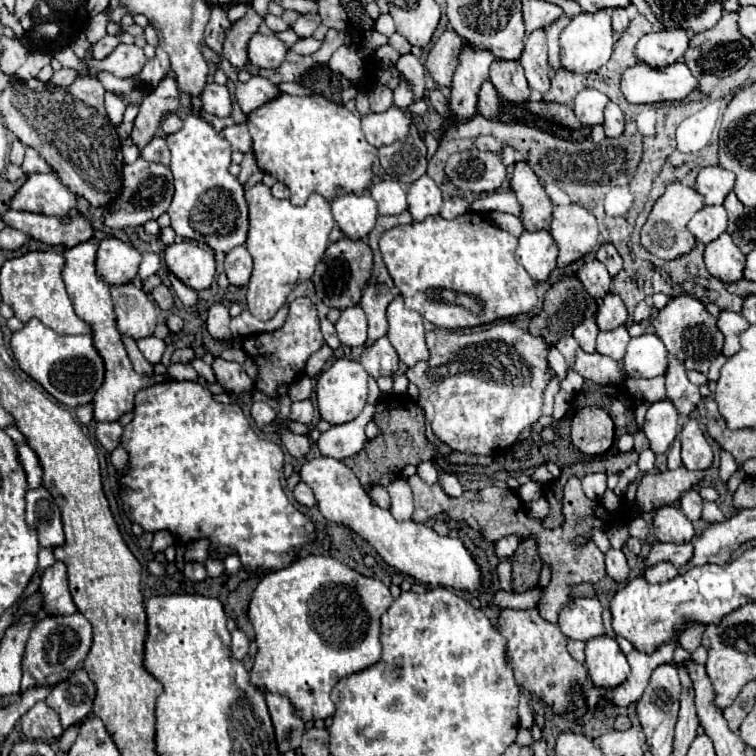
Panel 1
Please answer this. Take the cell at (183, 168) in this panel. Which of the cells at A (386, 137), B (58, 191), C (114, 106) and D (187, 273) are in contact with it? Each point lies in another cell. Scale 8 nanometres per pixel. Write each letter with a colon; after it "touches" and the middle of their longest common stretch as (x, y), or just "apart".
A: apart
B: apart
C: apart
D: touches (198, 242)

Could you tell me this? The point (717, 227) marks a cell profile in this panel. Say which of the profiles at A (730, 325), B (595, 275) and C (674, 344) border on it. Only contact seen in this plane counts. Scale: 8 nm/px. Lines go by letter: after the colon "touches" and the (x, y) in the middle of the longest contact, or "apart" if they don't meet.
A: apart
B: apart
C: apart

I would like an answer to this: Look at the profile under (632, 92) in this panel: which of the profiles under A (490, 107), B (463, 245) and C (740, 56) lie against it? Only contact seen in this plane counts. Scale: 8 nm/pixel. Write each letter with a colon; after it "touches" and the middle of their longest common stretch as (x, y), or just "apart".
A: apart
B: apart
C: touches (690, 69)

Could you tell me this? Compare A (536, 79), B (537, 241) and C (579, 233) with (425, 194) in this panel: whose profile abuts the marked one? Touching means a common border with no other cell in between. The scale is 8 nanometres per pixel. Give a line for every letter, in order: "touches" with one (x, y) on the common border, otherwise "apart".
A: apart
B: apart
C: apart

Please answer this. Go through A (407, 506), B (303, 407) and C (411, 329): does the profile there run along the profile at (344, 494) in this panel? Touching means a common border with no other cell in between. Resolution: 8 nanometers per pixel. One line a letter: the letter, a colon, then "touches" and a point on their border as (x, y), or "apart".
A: touches (398, 519)
B: apart
C: apart

